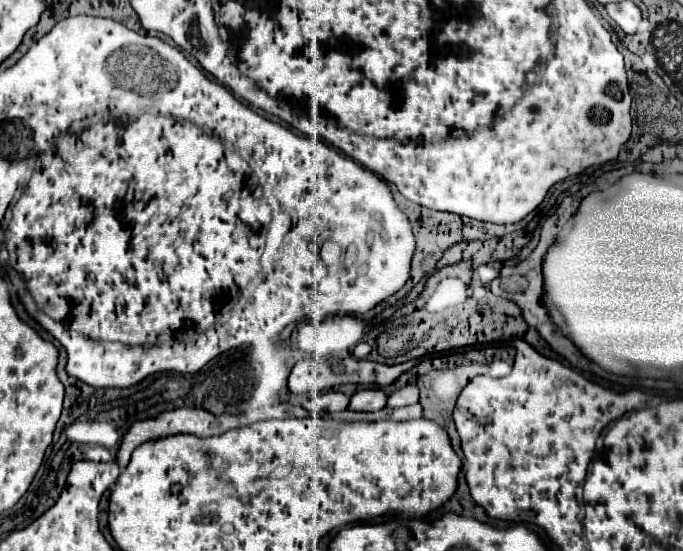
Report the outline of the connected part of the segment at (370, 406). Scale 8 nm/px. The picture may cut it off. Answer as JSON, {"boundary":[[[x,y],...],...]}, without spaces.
{"boundary":[[[362,389],[352,395],[348,409],[356,411],[378,411],[386,407],[386,393],[382,389]]]}

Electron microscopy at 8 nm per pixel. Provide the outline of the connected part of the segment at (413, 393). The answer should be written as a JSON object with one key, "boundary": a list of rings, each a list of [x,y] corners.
{"boundary":[[[408,383],[406,387],[396,389],[390,397],[388,397],[388,407],[404,407],[404,405],[412,405],[418,403],[420,399],[420,389],[414,383]]]}

